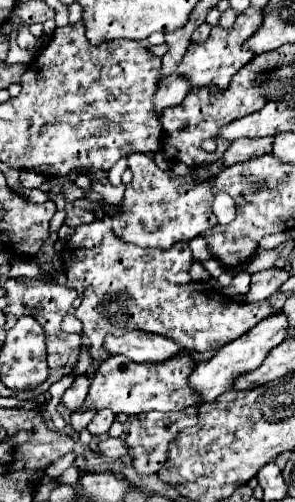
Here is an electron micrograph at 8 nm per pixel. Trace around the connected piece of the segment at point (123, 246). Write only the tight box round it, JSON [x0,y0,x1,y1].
[62,219,278,361]

